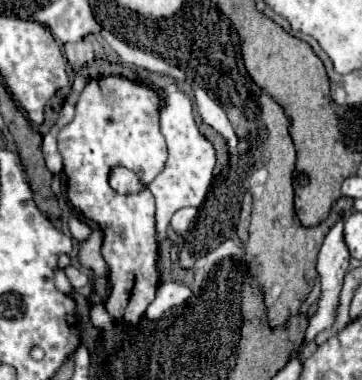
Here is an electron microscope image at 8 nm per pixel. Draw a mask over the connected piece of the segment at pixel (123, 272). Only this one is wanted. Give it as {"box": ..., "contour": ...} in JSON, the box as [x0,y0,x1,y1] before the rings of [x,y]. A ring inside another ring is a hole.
{"box":[59,76,167,332],"contour":[[[105,76],[99,80],[91,80],[75,106],[77,114],[71,124],[61,128],[59,132],[59,152],[63,156],[63,172],[67,176],[67,198],[69,202],[83,212],[85,218],[95,220],[103,232],[103,248],[101,254],[109,266],[109,282],[107,282],[107,298],[105,310],[113,316],[113,322],[123,324],[129,332],[139,328],[139,322],[145,314],[145,308],[153,302],[159,284],[159,246],[157,246],[157,230],[155,230],[155,200],[153,194],[145,188],[135,194],[119,194],[109,186],[109,174],[113,168],[123,166],[139,176],[141,182],[151,184],[153,178],[163,170],[167,160],[165,138],[159,132],[159,96],[155,90],[125,80],[121,76]]]}

